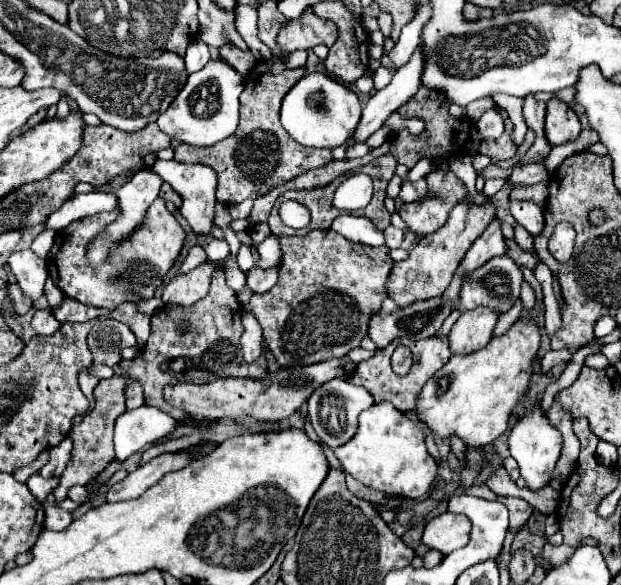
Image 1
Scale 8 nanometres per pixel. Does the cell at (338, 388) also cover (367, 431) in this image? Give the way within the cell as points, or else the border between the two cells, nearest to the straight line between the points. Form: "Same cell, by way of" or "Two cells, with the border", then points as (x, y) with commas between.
Two cells, with the border (333, 450), (350, 441), (350, 438), (353, 438), (358, 427), (360, 414), (376, 402)

